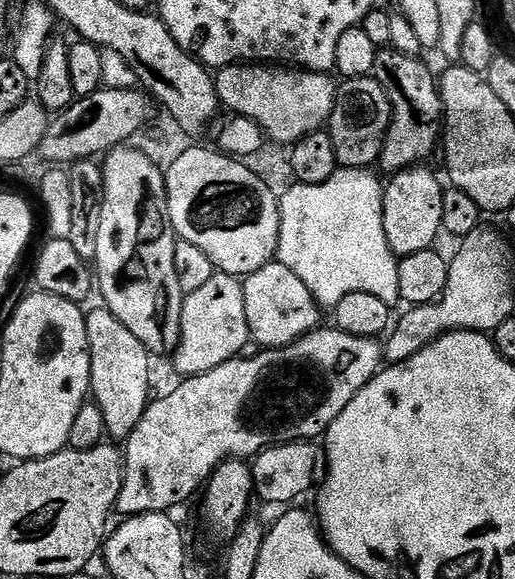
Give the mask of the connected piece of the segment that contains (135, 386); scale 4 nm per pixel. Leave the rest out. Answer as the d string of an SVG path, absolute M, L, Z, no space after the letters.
M107 308L99 309L89 309L86 314L86 336L92 361L90 394L94 405L102 412L102 420L106 420L107 437L127 440L138 420L142 420L150 401L148 381L152 378L153 359L142 340L138 340L138 336L134 336L134 332L130 332L130 328L126 328L126 324L114 316L114 312Z

